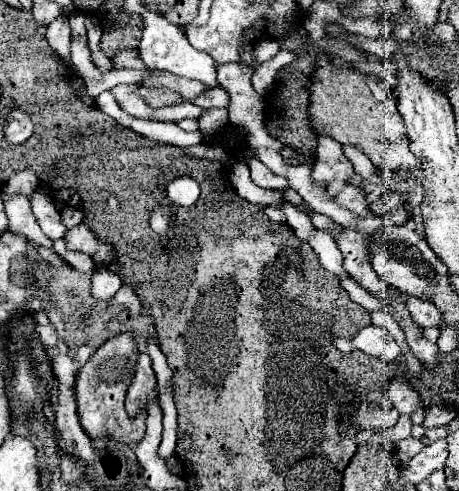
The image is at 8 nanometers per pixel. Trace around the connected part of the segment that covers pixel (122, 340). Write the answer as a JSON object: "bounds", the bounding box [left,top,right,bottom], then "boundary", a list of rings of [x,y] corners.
{"bounds":[75,332,145,444],"boundary":[[[123,332],[107,340],[103,346],[99,346],[97,352],[87,360],[87,364],[77,374],[75,380],[77,414],[81,426],[93,438],[103,438],[105,434],[111,434],[113,440],[133,444],[133,442],[141,442],[141,438],[145,436],[145,416],[131,420],[125,412],[125,394],[129,384],[133,382],[135,364],[139,356],[139,350],[135,346],[137,346],[135,332]]]}

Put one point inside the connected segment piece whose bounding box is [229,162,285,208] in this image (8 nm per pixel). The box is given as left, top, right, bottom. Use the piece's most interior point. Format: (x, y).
(239, 177)

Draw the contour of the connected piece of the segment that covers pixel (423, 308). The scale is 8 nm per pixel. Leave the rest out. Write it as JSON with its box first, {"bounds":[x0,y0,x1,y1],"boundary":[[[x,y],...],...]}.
{"bounds":[407,298,443,328],"boundary":[[[409,298],[407,300],[407,308],[413,316],[413,320],[423,326],[423,328],[429,328],[429,326],[439,326],[443,316],[439,310],[435,310],[435,306],[427,300],[419,300],[419,298]]]}

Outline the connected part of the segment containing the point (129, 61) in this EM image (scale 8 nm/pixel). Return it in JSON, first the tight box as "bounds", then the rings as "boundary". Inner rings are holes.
{"bounds":[113,50,147,70],"boundary":[[[137,50],[119,52],[119,54],[113,58],[113,64],[115,64],[115,68],[137,68],[137,70],[147,70],[147,68],[143,68],[143,64],[139,64]]]}

